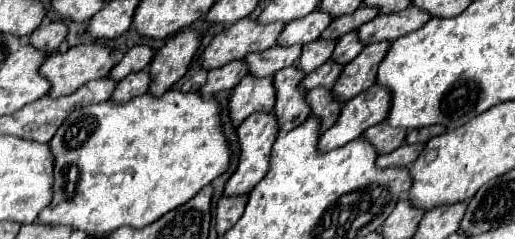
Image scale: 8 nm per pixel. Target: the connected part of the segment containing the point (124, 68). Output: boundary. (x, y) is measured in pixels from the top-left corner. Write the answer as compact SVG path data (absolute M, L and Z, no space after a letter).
M136 45L136 47L132 47L132 49L124 55L124 59L110 71L110 77L116 79L116 81L120 81L120 79L124 79L124 77L130 75L130 73L142 71L142 69L146 69L146 67L150 65L152 57L154 57L154 49L152 49L152 47L148 47L148 45Z

